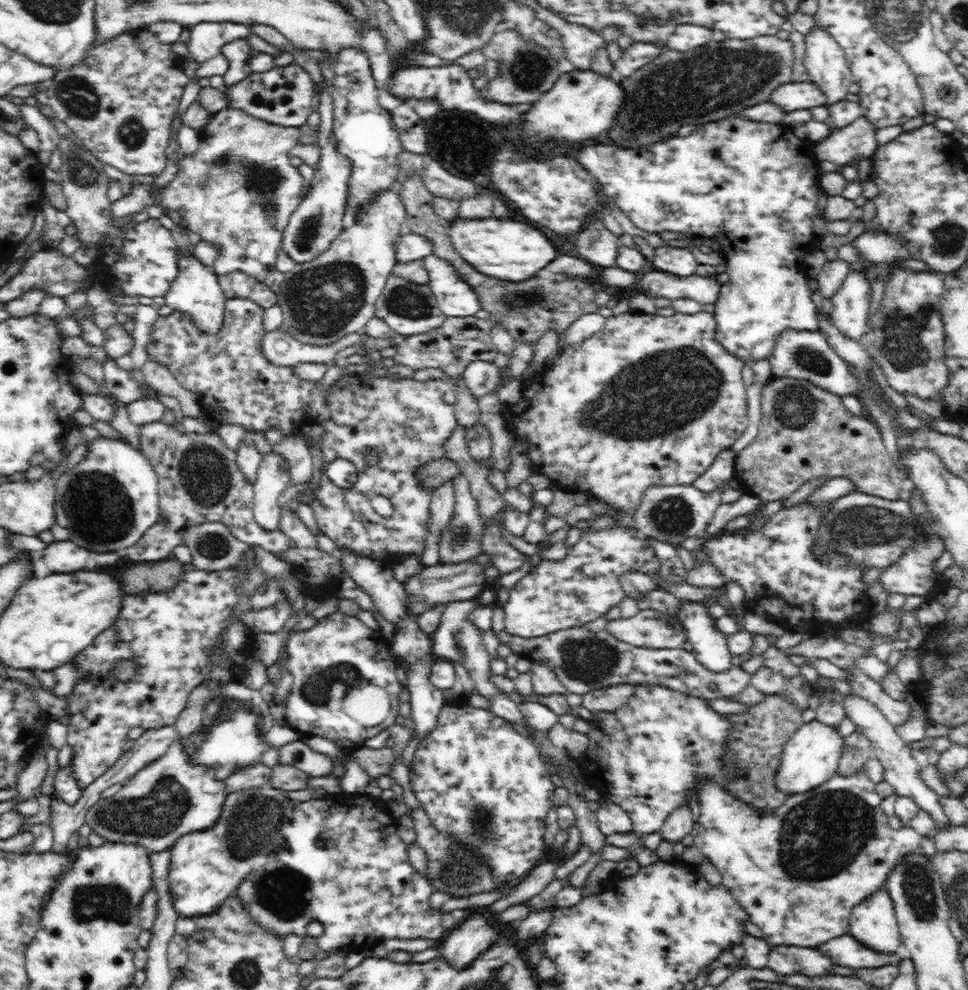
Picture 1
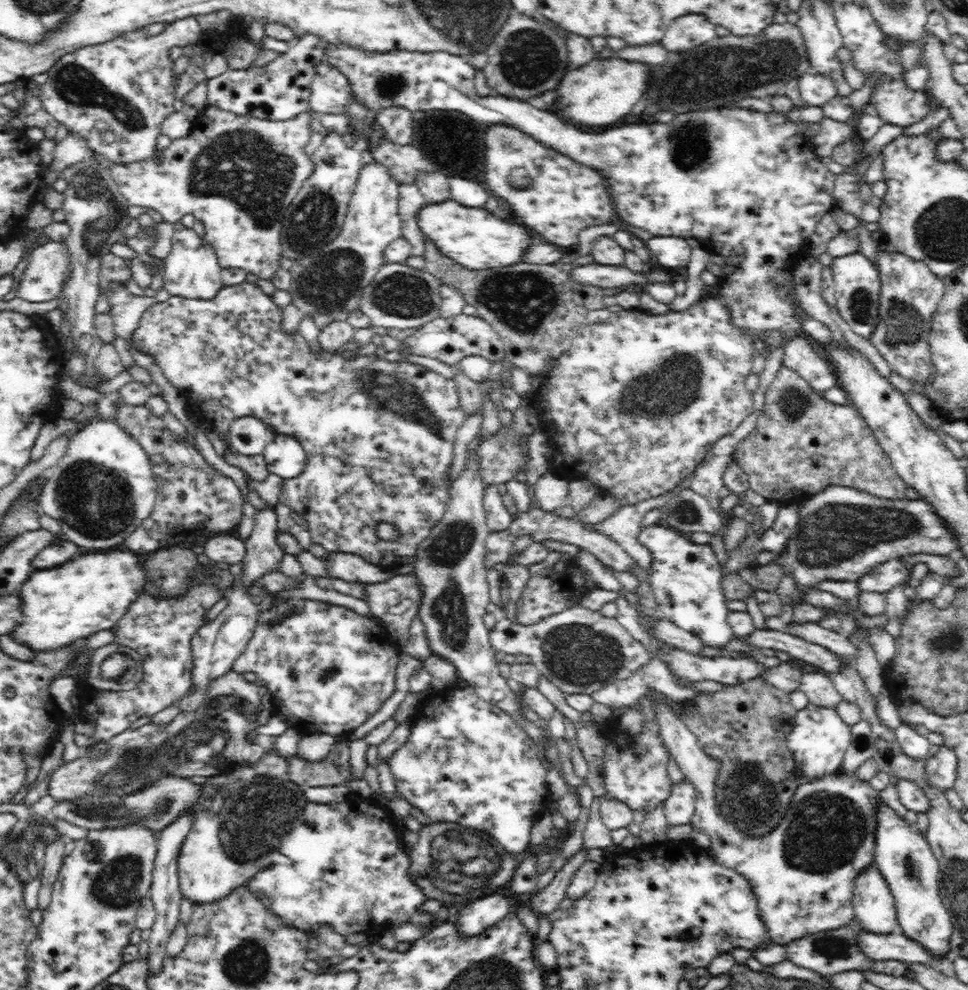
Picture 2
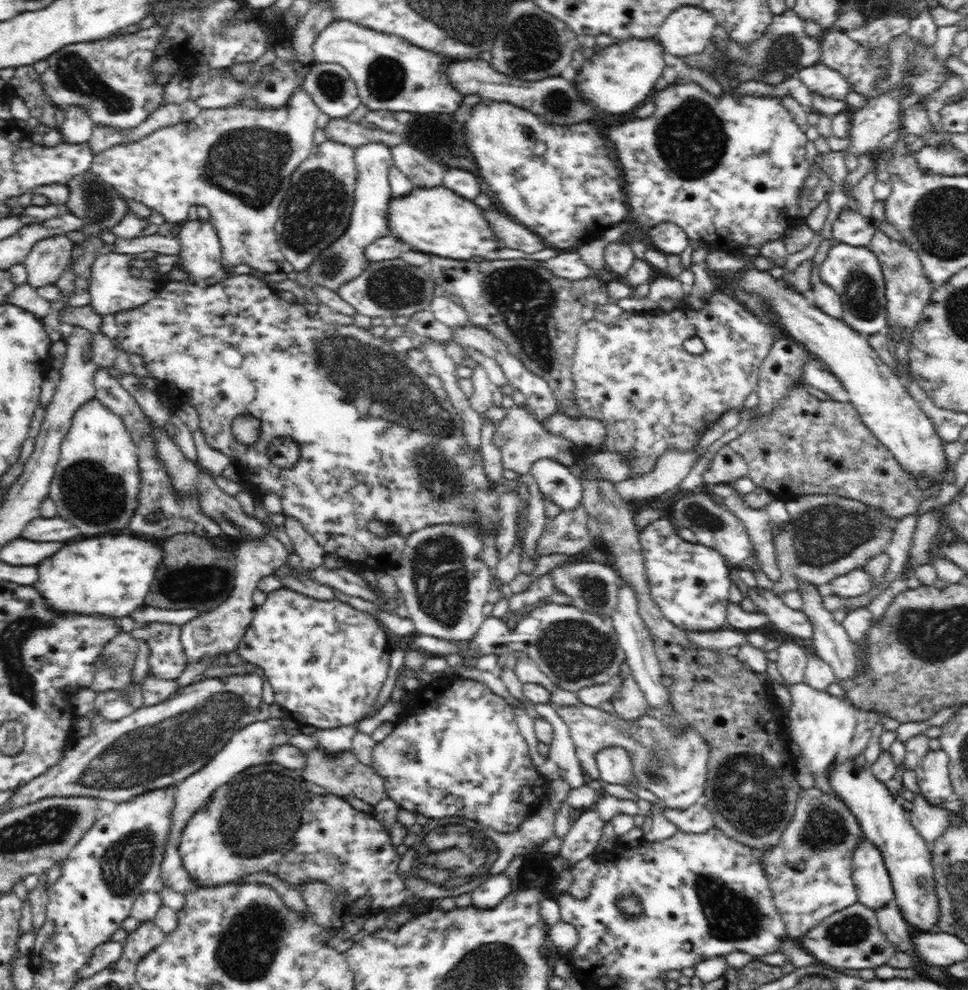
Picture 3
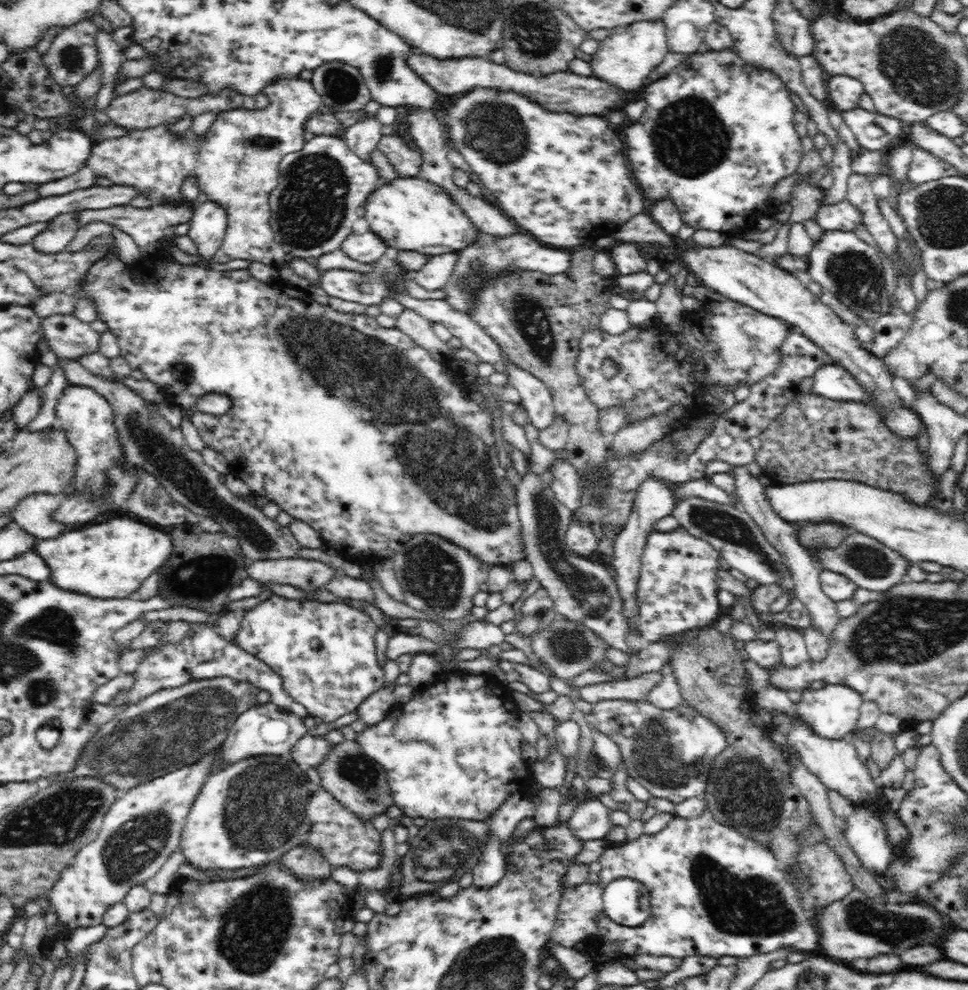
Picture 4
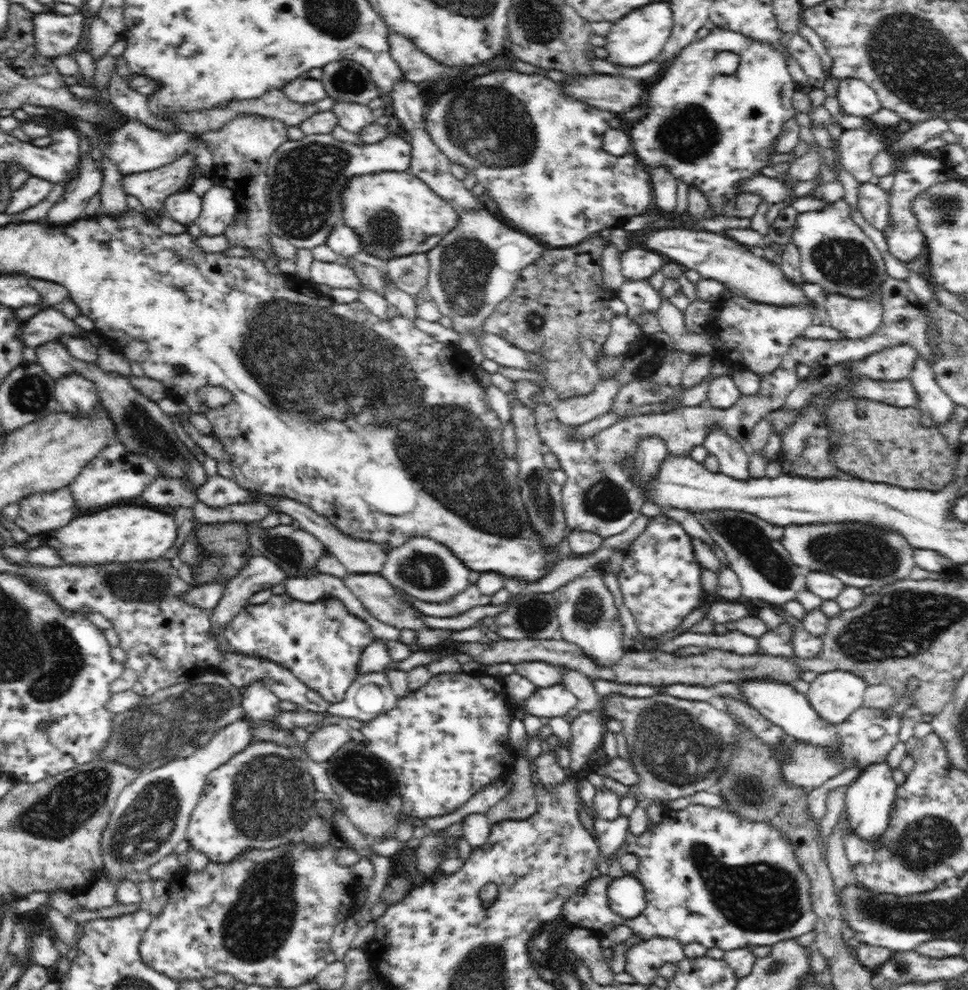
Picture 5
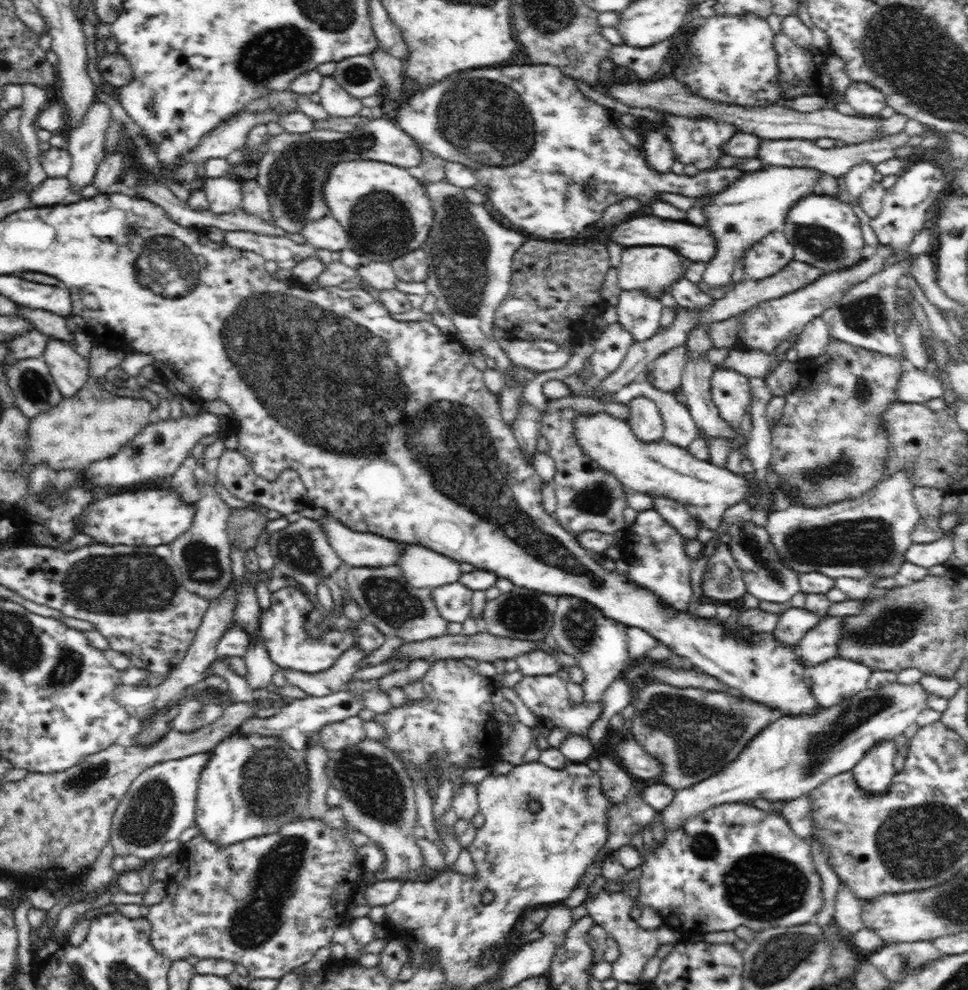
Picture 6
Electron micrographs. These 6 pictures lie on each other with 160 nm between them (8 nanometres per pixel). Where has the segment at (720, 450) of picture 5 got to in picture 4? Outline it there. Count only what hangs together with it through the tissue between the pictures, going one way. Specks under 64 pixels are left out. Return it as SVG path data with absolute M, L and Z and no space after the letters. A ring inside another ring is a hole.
M732 466L732 473L734 473L734 485L736 485L736 495L740 500L741 508L745 510L754 522L760 527L760 531L764 533L766 540L770 545L778 551L782 557L782 564L790 570L792 581L794 581L795 598L800 600L806 606L808 615L810 615L810 625L816 630L823 632L828 636L828 641L832 640L829 636L834 632L834 628L841 620L837 614L837 609L833 601L822 591L819 580L819 568L810 554L806 551L806 547L798 541L798 530L792 523L786 522L770 505L768 497L764 495L765 486L762 485L758 479L748 473L745 466Z

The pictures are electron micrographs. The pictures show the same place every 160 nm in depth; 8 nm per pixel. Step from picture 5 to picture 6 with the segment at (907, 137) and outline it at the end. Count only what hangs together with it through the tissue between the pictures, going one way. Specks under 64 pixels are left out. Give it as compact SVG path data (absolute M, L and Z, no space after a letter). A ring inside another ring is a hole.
M897 133L880 140L868 141L860 144L847 144L843 147L832 147L824 149L818 147L814 141L806 141L799 139L781 139L781 140L765 140L760 144L758 150L758 158L766 165L786 166L788 168L815 168L822 173L839 177L845 175L852 165L858 165L861 162L868 161L873 165L886 162L890 158L896 157L896 148L908 144L910 136L905 133Z

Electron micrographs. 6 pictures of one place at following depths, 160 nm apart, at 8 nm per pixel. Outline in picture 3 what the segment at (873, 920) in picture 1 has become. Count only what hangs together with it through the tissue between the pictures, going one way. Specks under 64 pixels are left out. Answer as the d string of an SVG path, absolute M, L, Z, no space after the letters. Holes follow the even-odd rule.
M865 836L854 848L852 878L857 902L874 911L895 898L883 856Z

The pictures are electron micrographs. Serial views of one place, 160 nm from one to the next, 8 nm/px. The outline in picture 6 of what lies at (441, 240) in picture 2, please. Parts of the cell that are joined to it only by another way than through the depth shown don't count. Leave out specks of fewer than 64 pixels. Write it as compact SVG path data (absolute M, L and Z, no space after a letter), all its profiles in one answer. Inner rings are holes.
M350 160L338 162L328 170L328 180L323 189L325 205L348 234L348 248L370 261L390 262L408 252L418 250L426 242L432 224L434 209L421 180L414 177L407 168L374 160Z

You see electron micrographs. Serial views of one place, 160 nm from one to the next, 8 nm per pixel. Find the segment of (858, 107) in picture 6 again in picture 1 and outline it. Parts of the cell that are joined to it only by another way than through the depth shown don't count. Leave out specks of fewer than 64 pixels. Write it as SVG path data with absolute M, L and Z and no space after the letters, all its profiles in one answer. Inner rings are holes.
M790 82L776 88L770 96L769 102L784 112L792 110L809 110L818 106L825 106L826 97L816 87L816 84L807 82Z

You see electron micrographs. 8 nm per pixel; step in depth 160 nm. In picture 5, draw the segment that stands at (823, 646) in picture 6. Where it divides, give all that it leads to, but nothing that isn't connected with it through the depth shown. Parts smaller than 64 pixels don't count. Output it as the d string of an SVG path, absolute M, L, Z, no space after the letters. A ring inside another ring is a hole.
M774 606L774 612L781 615L788 625L793 628L791 634L791 645L793 654L803 659L811 659L819 655L823 645L823 636L815 636L803 628L802 621L796 619L788 612L784 611L780 606Z

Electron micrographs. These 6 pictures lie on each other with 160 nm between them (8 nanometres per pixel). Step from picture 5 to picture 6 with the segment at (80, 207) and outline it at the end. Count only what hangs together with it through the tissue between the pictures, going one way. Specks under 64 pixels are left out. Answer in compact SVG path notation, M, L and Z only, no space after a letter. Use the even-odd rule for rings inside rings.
M97 96L86 110L83 122L68 136L68 151L71 154L71 169L67 179L72 186L76 201L80 200L84 188L90 186L94 174L104 158L105 131L111 121L110 109L99 102Z

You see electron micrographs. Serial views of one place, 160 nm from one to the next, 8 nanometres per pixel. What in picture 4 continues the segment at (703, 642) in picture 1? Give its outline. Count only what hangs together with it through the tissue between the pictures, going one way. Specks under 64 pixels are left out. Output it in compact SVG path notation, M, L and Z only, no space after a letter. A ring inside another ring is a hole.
M681 526L673 532L652 532L647 539L637 585L637 630L650 643L690 630L713 626L727 611L718 601L719 553Z

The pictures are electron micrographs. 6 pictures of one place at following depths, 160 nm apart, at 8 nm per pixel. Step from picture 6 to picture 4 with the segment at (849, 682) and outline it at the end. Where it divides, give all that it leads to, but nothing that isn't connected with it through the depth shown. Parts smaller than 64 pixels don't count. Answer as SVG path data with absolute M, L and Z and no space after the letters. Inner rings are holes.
M826 684L820 690L804 689L800 701L796 703L796 712L801 721L820 738L849 739L857 730L857 720L863 701L861 694L846 685Z

